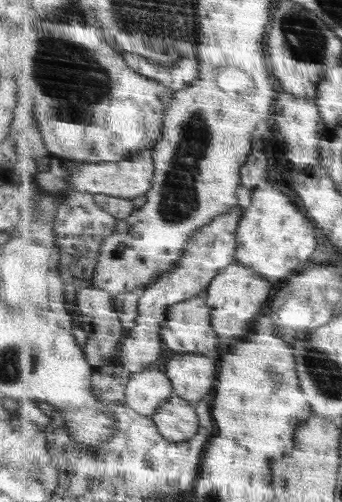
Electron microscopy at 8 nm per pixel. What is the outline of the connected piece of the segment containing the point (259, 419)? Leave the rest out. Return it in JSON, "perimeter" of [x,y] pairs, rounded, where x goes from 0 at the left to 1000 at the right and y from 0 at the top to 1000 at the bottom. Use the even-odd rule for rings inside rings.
{"perimeter":[[[795,629],[760,633],[754,645],[740,649],[743,661],[696,685],[696,693],[673,693],[673,705],[640,713],[655,721],[643,721],[643,745],[626,777],[626,829],[643,857],[690,869],[708,888],[725,888],[731,900],[760,904],[766,916],[819,912],[860,896],[871,849],[912,829],[904,789],[883,777],[871,749],[863,691],[819,673],[827,655],[801,637],[807,633]]]}

